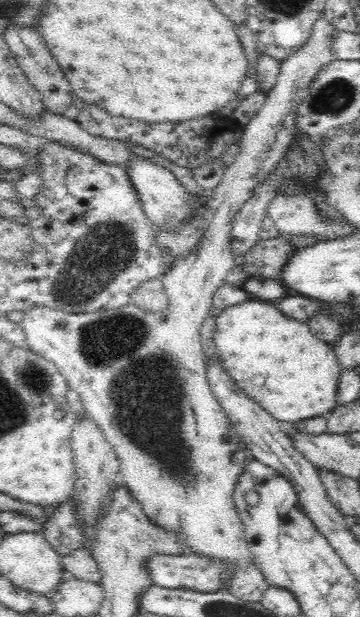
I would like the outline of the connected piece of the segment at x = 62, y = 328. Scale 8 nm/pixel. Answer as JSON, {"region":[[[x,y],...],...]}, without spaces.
{"region":[[[320,17],[316,20],[308,41],[296,51],[294,55],[288,56],[288,59],[285,59],[281,63],[281,66],[279,67],[278,81],[267,93],[264,105],[262,105],[258,113],[254,115],[254,119],[250,119],[250,121],[243,126],[243,136],[240,143],[238,143],[240,151],[236,154],[233,164],[225,169],[219,185],[208,192],[210,201],[205,205],[203,213],[199,216],[201,219],[198,222],[200,222],[200,226],[202,226],[202,236],[200,237],[197,249],[193,253],[190,253],[190,255],[186,255],[186,257],[183,257],[183,255],[182,257],[176,257],[170,269],[168,269],[161,278],[165,292],[169,297],[170,305],[168,305],[168,308],[164,311],[142,311],[140,310],[140,307],[127,305],[120,307],[119,309],[92,311],[82,314],[66,313],[64,311],[52,310],[50,308],[36,308],[27,311],[24,315],[24,320],[21,322],[24,328],[26,341],[28,342],[28,348],[56,366],[56,369],[64,376],[64,381],[66,381],[68,389],[71,389],[80,396],[83,405],[83,414],[90,418],[92,422],[96,423],[96,426],[100,428],[100,432],[104,434],[104,439],[116,453],[117,459],[119,460],[119,476],[116,479],[117,483],[124,486],[124,488],[132,494],[132,497],[142,506],[144,513],[154,525],[172,531],[171,535],[180,538],[180,540],[186,539],[184,542],[187,552],[192,554],[199,553],[200,555],[209,555],[220,561],[231,563],[231,565],[236,563],[235,568],[231,571],[231,578],[227,581],[224,589],[238,597],[238,599],[244,601],[261,601],[264,592],[270,587],[261,571],[255,564],[252,564],[253,558],[249,545],[246,543],[244,524],[240,523],[241,519],[236,511],[233,500],[234,487],[236,481],[238,481],[239,475],[244,471],[246,464],[255,460],[255,458],[252,456],[249,449],[243,445],[237,434],[234,433],[227,415],[221,409],[221,405],[213,396],[212,390],[208,385],[205,368],[206,355],[201,344],[200,328],[206,320],[206,317],[209,317],[209,312],[213,307],[213,294],[215,293],[216,288],[224,283],[228,271],[235,267],[234,250],[232,250],[232,220],[234,220],[236,213],[238,213],[244,206],[244,203],[250,199],[253,190],[259,184],[262,184],[264,179],[268,178],[269,173],[275,171],[276,163],[286,155],[286,149],[288,149],[288,145],[290,145],[290,141],[292,141],[292,137],[294,136],[296,111],[300,101],[302,101],[306,91],[308,91],[308,86],[312,83],[313,77],[316,77],[320,68],[324,65],[328,65],[331,61],[336,60],[334,52],[330,50],[330,39],[332,39],[334,31],[335,29],[330,25],[330,22],[327,22],[324,19],[324,17]]]}

